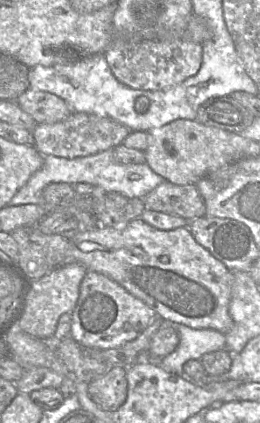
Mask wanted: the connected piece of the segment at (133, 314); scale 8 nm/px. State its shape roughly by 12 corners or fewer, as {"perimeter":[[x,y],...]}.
{"perimeter":[[87,271],[69,336],[118,348],[156,315],[111,278]]}

